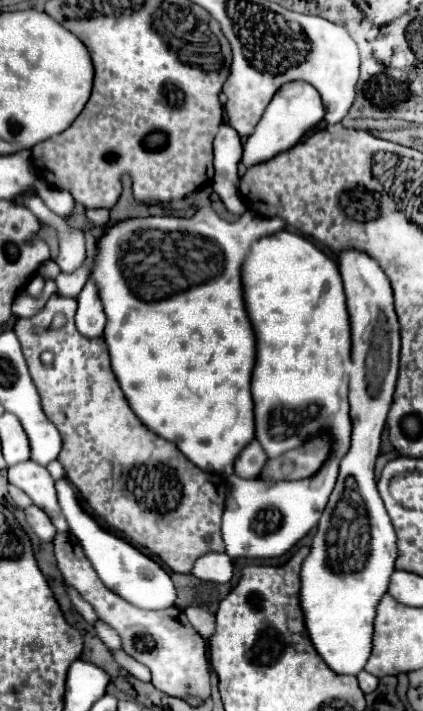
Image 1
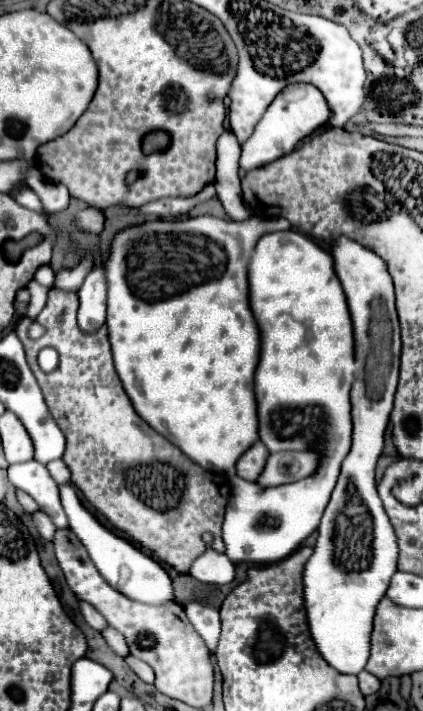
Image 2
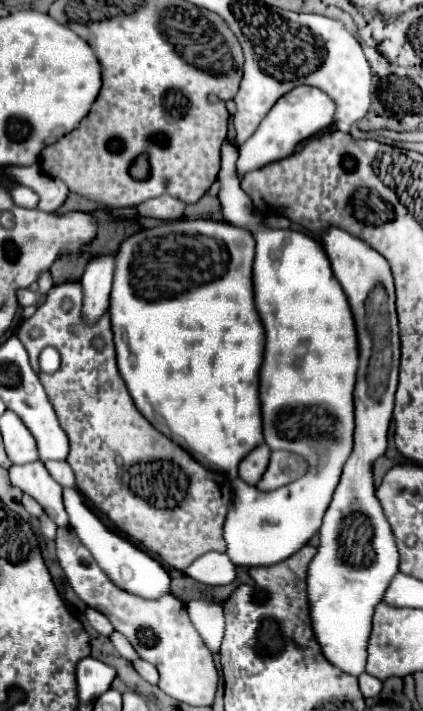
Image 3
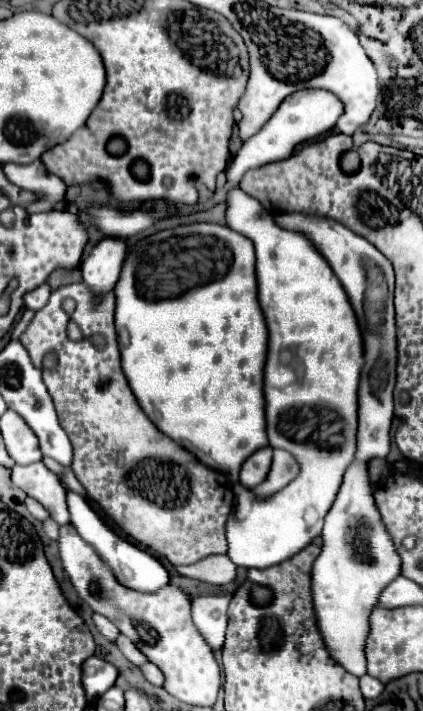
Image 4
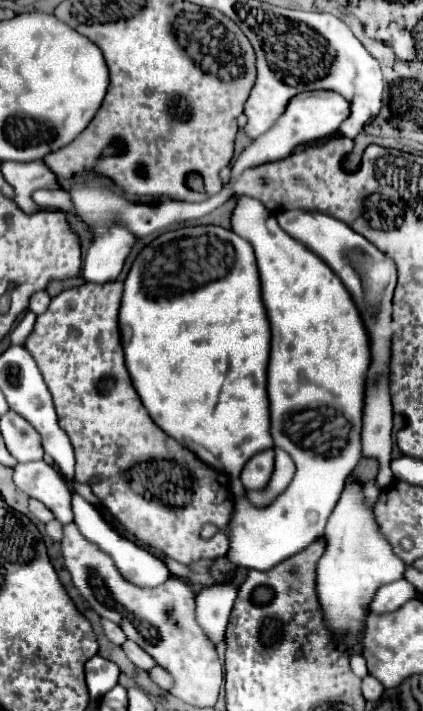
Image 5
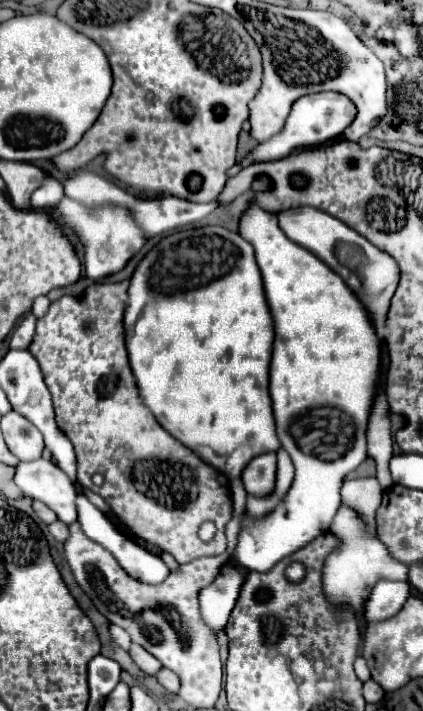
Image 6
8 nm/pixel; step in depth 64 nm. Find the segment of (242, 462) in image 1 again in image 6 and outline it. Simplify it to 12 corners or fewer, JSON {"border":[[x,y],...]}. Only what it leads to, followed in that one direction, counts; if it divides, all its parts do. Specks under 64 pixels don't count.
{"border":[[276,454],[250,460],[242,472],[248,494],[266,496],[276,480]]}

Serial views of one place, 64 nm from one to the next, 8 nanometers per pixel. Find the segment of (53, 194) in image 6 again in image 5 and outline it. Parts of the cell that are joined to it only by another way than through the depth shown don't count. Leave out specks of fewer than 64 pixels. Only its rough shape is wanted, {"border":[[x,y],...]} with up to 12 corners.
{"border":[[44,190],[34,202],[42,208],[58,208],[72,214],[70,194],[64,190]]}

